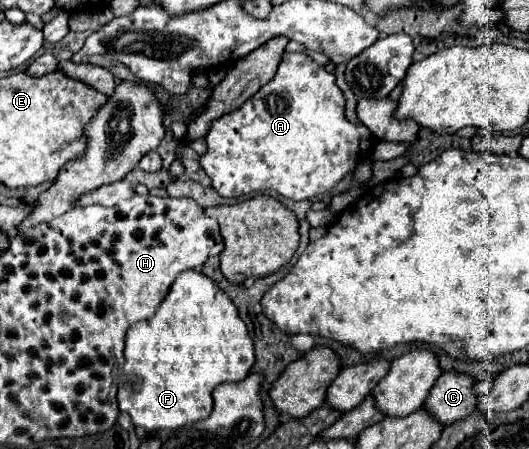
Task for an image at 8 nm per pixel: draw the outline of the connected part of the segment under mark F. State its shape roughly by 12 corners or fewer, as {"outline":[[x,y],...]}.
{"outline":[[203,272],[127,332],[119,410],[145,432],[211,414],[253,340]]}

